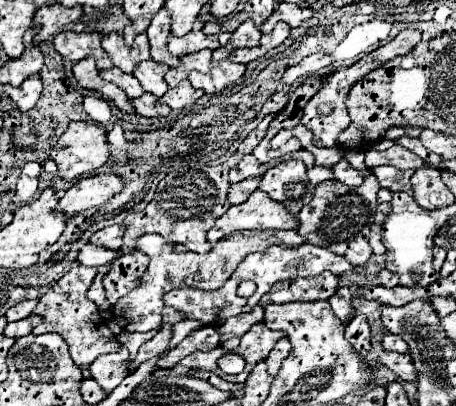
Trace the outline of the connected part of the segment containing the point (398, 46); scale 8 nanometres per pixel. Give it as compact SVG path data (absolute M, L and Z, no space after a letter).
M402 30L394 40L382 44L380 48L368 52L366 56L362 56L358 62L354 62L352 66L348 68L342 68L342 70L336 70L332 72L324 86L308 100L308 106L304 106L304 116L302 116L302 122L316 134L316 142L318 146L324 146L324 148L332 148L332 146L338 146L338 136L340 132L348 126L348 110L346 110L346 98L348 98L348 92L350 88L360 82L364 76L368 76L372 70L384 66L388 60L396 58L396 56L404 56L408 54L416 44L420 42L420 32L418 30Z

